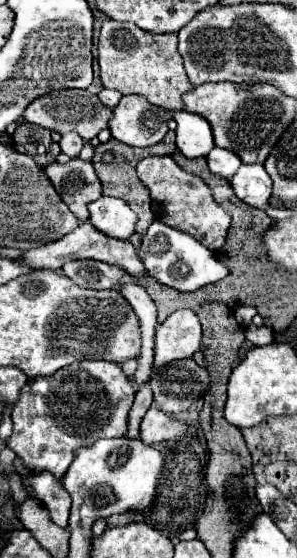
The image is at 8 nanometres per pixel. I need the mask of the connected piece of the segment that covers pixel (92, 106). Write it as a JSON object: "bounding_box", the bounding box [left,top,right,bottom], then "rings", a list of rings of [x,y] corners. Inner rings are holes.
{"bounding_box":[23,89,111,141],"rings":[[[77,89],[65,91],[65,93],[61,93],[63,97],[59,97],[59,99],[53,99],[53,95],[41,95],[27,105],[23,119],[29,123],[35,123],[35,125],[41,125],[49,131],[57,131],[61,135],[69,133],[69,131],[77,131],[85,141],[91,141],[101,129],[107,129],[111,109],[101,105],[97,95],[89,93],[89,97],[81,97],[81,93],[87,93],[87,91],[77,91]]]}

